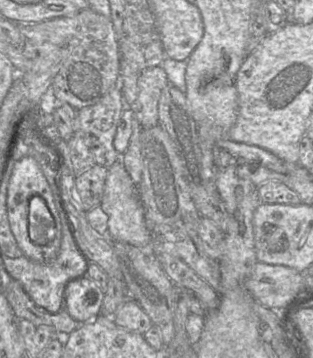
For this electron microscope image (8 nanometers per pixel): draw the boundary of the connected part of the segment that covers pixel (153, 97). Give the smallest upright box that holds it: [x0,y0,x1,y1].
[131,65,168,129]

